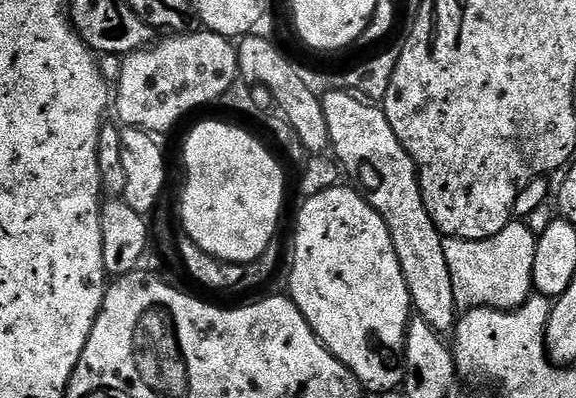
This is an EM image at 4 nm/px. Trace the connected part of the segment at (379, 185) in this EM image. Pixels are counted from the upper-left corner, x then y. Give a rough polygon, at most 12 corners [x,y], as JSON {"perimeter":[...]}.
{"perimeter":[[331,89],[333,157],[384,220],[413,313],[453,335],[444,235],[385,109]]}

